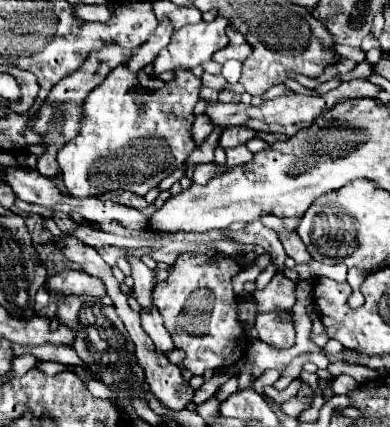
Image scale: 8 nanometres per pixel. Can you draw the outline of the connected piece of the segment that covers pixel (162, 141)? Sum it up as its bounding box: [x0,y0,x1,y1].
[57,19,201,197]

